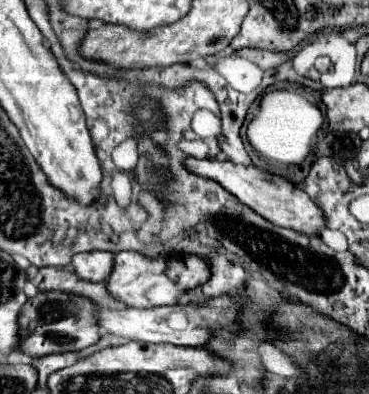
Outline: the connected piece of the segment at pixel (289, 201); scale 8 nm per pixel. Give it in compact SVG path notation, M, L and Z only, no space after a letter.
M187 159L185 165L201 177L209 177L209 179L221 183L229 193L233 193L247 207L251 207L253 211L257 211L261 217L269 219L277 227L287 227L287 229L293 229L307 237L315 237L327 227L325 215L311 201L311 197L281 175L261 171L257 167L245 167L245 165L235 165L235 163L227 163L227 161L215 161L215 159Z

